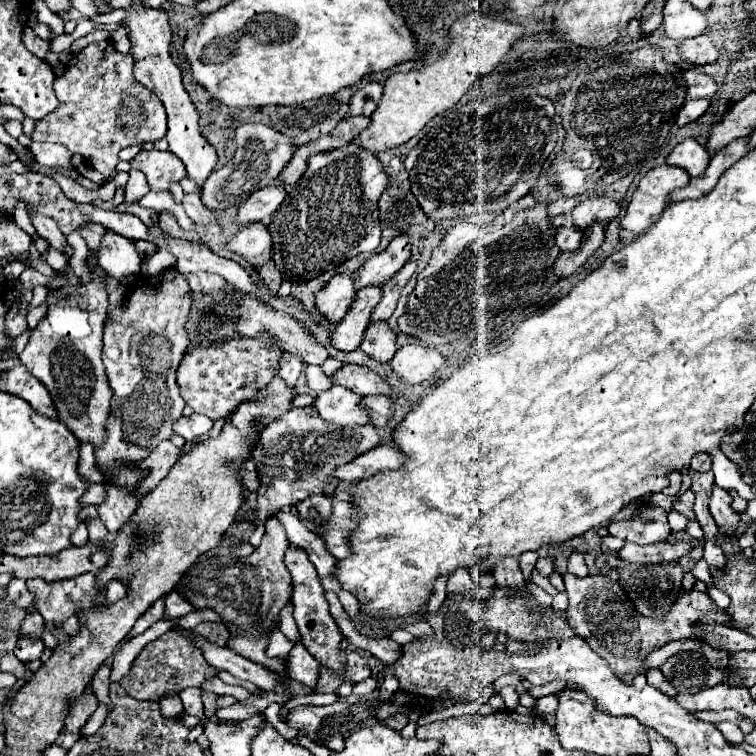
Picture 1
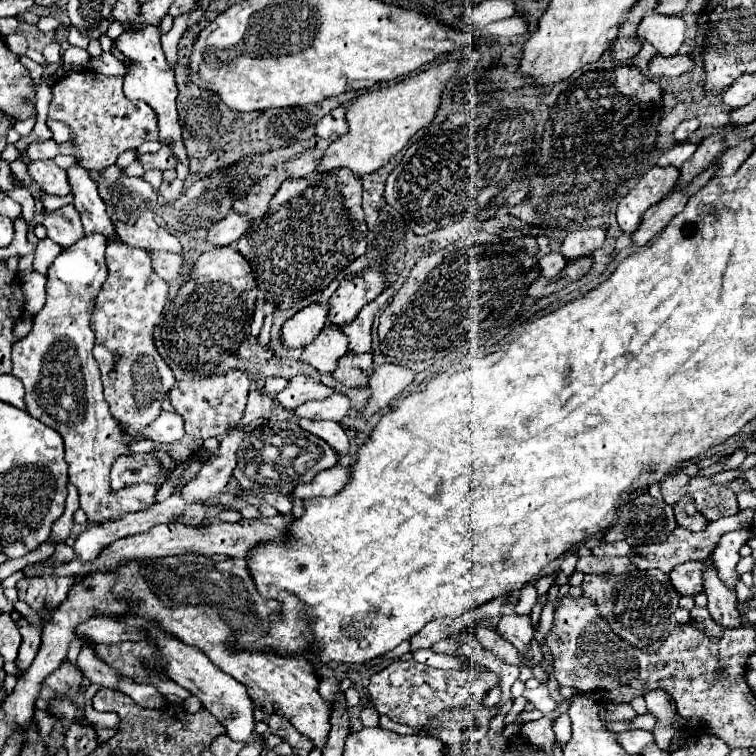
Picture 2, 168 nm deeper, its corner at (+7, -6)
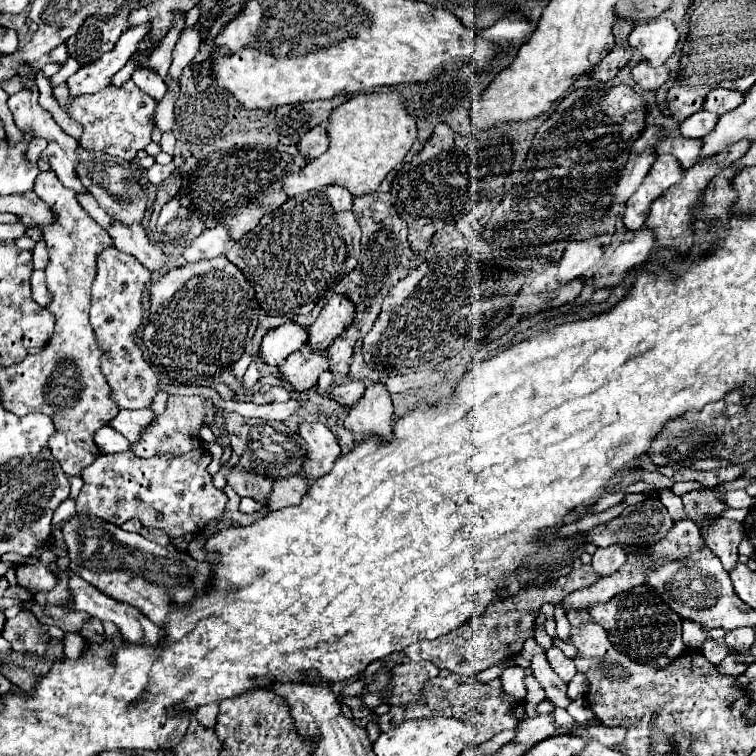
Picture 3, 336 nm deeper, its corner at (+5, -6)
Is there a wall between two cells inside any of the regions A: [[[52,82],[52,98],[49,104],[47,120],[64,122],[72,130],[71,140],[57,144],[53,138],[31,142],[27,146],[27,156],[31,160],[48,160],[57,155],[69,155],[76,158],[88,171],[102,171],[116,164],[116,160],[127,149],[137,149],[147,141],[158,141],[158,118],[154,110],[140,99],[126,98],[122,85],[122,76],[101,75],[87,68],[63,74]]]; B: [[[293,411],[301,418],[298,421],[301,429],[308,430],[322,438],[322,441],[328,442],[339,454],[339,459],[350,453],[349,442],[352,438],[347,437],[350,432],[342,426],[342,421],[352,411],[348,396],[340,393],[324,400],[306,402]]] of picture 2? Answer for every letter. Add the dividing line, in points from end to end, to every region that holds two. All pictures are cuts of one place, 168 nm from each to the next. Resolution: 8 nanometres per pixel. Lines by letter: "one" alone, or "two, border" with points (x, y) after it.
A: one
B: two, border (301, 418), (331, 419), (341, 423)

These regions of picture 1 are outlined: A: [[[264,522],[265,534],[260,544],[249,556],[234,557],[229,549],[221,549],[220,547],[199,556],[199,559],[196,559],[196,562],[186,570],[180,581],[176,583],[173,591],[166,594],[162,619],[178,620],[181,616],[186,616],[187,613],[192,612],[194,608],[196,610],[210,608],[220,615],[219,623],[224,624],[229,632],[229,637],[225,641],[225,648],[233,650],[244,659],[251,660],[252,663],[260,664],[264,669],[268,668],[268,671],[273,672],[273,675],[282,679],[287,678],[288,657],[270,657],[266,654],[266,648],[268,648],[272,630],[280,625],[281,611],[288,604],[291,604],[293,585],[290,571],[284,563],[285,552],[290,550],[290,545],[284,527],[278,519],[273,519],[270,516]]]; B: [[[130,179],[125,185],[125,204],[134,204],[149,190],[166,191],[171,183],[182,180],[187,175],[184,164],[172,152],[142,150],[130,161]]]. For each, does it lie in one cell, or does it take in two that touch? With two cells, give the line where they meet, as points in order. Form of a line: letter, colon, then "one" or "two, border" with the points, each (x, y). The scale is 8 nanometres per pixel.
A: two, border (173, 591), (179, 593), (193, 608)
B: two, border (133, 169), (139, 170), (145, 176), (150, 189)

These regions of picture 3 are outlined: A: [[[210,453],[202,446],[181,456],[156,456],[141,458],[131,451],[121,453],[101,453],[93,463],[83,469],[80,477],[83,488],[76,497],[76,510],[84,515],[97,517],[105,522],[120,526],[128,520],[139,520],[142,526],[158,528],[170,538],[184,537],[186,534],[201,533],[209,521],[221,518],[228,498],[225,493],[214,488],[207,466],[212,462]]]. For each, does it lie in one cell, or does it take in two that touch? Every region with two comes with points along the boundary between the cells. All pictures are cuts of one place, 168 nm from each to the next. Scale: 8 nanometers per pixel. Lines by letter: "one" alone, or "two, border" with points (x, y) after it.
A: one

